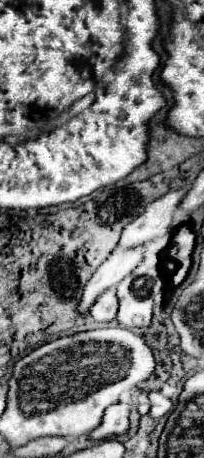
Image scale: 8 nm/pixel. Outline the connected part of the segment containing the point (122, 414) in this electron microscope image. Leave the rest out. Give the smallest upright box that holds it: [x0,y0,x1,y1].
[91,403,129,439]

